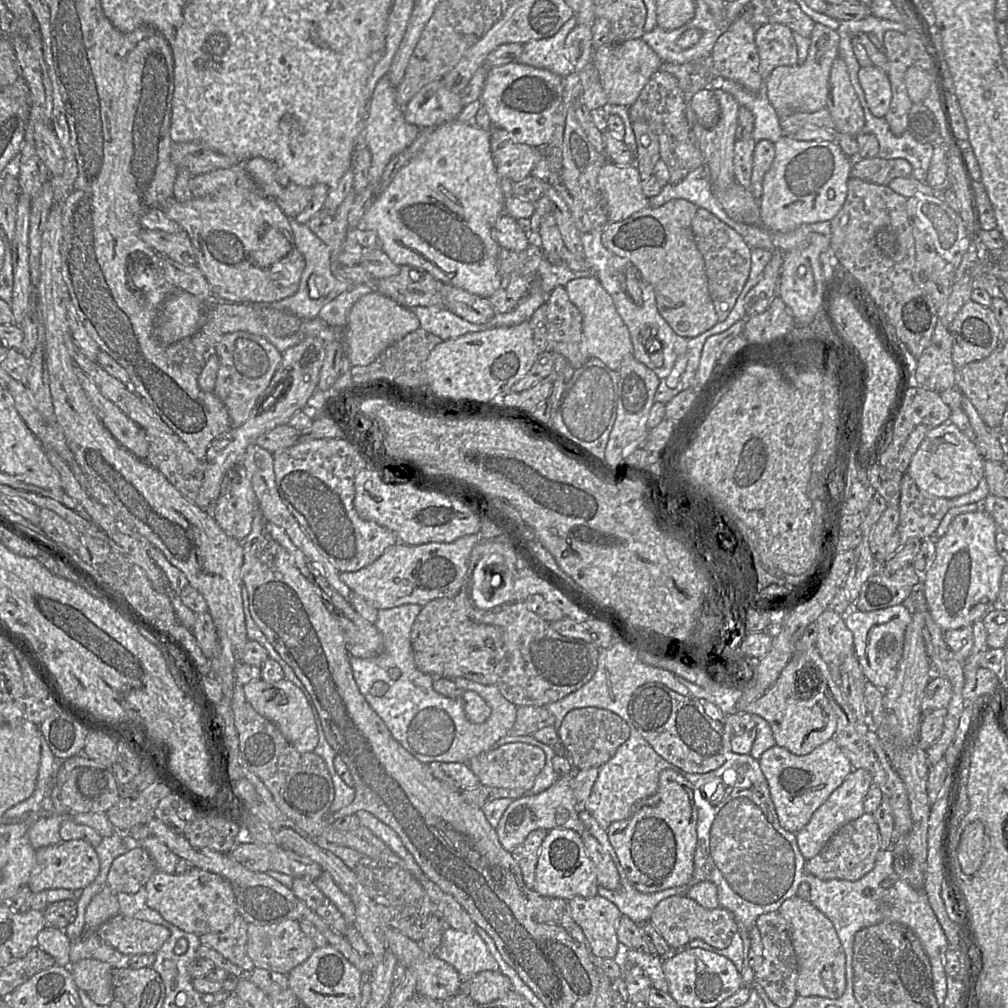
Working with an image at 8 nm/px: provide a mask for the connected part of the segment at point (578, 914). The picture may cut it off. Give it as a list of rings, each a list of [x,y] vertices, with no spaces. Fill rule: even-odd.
[[[600,896],[592,898],[574,897],[567,902],[573,920],[582,929],[588,947],[596,958],[614,958],[618,952],[627,951],[620,945],[616,933],[618,921],[623,915],[612,902]]]

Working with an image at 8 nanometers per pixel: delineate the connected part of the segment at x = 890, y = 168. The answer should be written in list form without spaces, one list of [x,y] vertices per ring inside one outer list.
[[[857,158],[851,165],[851,178],[867,183],[887,185],[896,178],[904,178],[912,173],[911,164],[905,159]]]

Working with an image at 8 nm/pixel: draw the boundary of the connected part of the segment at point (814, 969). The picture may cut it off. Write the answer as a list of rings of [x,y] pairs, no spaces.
[[[798,896],[785,900],[776,911],[788,923],[790,938],[798,962],[796,991],[799,996],[821,996],[830,999],[841,997],[847,987],[846,954],[832,922],[808,900]]]

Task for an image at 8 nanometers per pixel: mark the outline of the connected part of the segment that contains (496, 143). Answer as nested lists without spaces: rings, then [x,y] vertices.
[[[493,128],[491,131],[491,151],[500,176],[512,182],[531,175],[534,165],[543,155],[541,148],[517,142],[512,132],[500,128]]]

